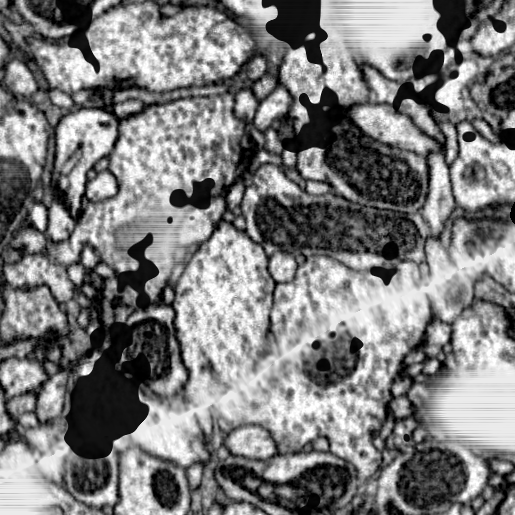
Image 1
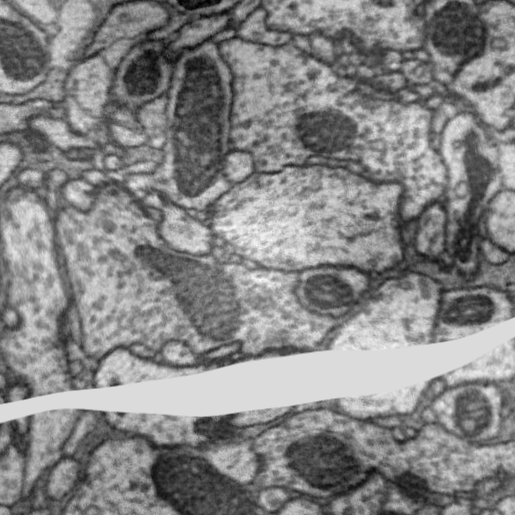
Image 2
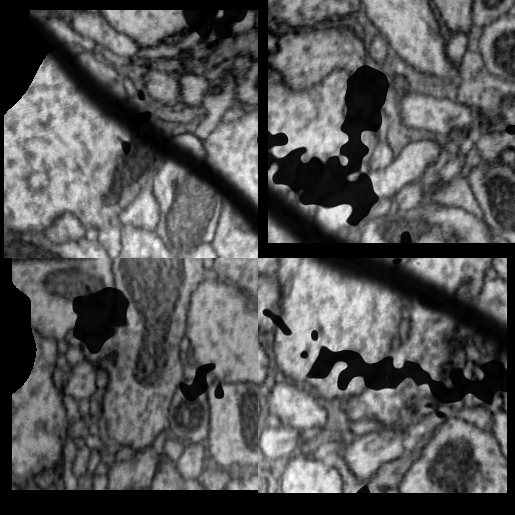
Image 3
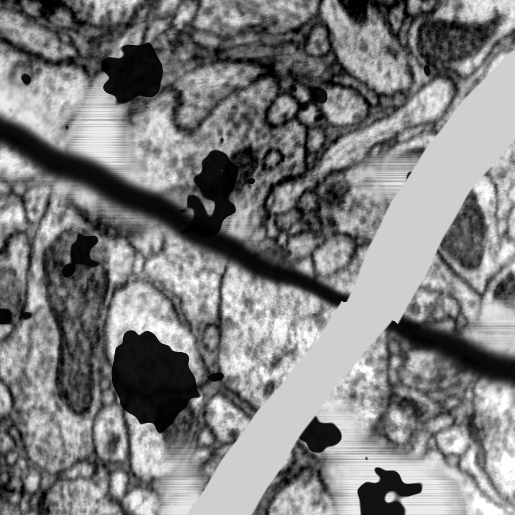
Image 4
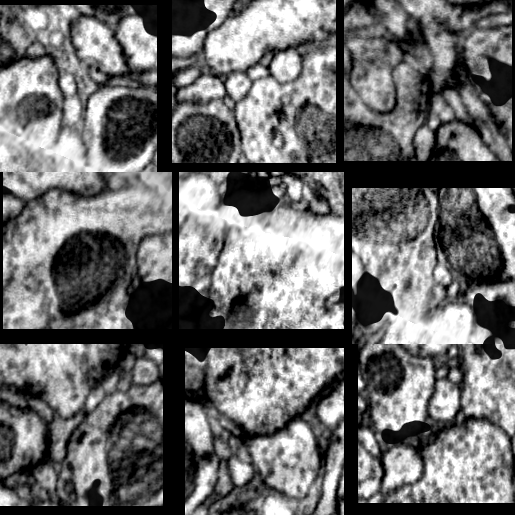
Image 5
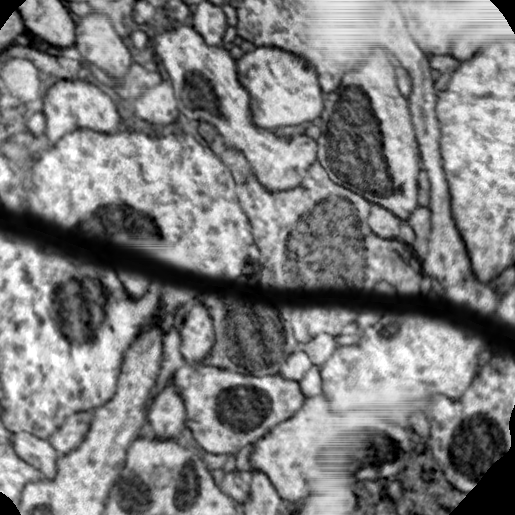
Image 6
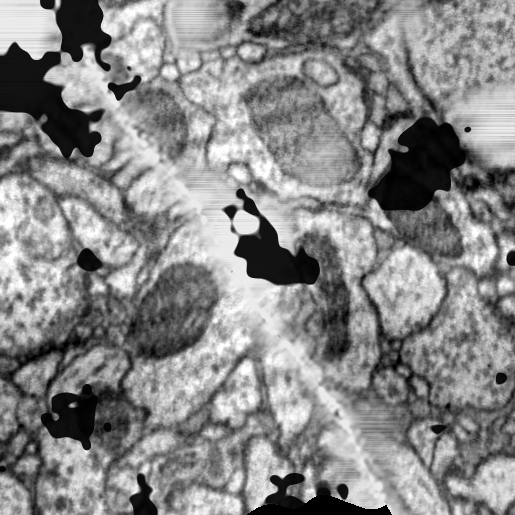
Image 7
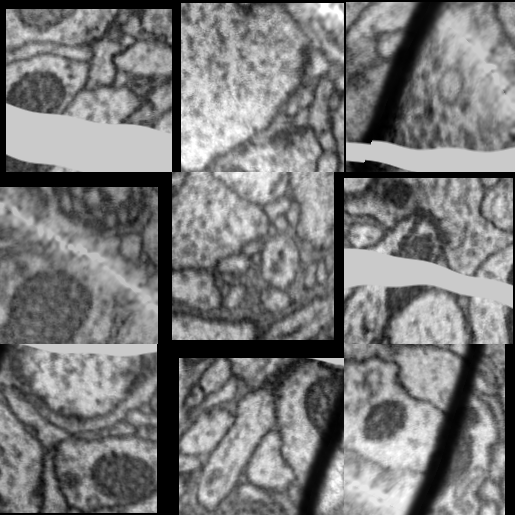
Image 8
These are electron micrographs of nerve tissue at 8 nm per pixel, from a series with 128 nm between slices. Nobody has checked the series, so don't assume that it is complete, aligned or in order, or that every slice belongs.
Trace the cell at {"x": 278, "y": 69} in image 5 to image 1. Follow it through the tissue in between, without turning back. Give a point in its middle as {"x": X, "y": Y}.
{"x": 246, "y": 105}

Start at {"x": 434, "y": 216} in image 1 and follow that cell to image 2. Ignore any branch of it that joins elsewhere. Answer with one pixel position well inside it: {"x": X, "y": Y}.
{"x": 129, "y": 18}

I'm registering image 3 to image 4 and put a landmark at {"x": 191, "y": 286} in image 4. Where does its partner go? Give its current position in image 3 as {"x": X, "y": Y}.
{"x": 257, "y": 266}

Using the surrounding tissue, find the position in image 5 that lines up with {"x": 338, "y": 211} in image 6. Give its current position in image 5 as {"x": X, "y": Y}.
{"x": 416, "y": 213}

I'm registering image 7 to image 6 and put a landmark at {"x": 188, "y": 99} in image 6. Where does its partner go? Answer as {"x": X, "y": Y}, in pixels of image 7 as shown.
{"x": 321, "y": 359}

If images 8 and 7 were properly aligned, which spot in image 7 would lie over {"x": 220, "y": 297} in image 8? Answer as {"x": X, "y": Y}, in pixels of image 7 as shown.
{"x": 448, "y": 418}

